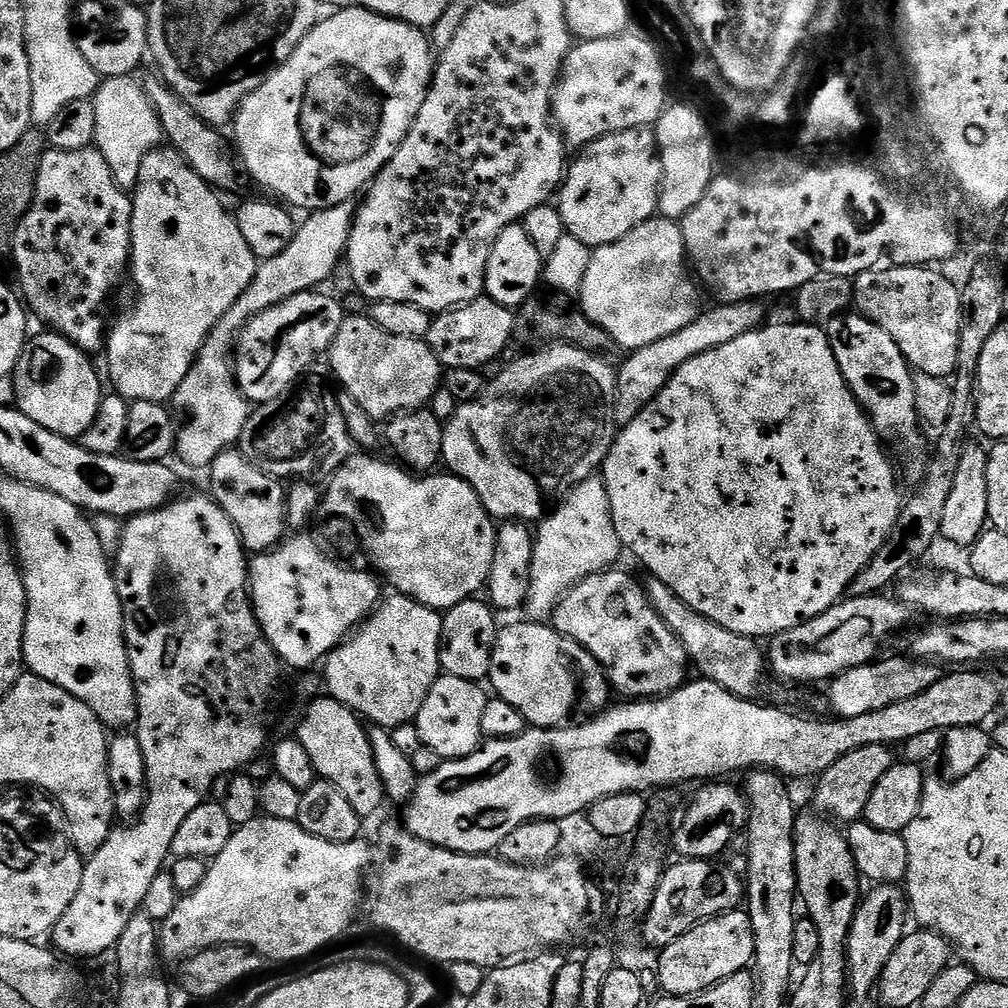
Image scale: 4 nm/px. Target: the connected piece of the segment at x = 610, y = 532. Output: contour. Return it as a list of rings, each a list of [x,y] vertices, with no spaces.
[[[599,475],[587,476],[539,521],[532,542],[532,565],[528,578],[526,609],[533,621],[551,617],[560,599],[588,576],[613,567],[622,553],[618,530],[614,530],[606,486]]]

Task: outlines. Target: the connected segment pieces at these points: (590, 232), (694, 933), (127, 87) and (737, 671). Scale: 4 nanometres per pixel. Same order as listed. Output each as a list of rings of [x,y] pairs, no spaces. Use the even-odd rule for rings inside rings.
[[[651,127],[603,136],[577,156],[580,157],[573,164],[571,161],[558,189],[558,207],[567,235],[578,238],[578,242],[595,250],[610,242],[618,242],[618,238],[630,234],[630,230],[657,215],[660,203],[660,150],[656,146],[656,134]]]
[[[747,911],[721,912],[711,920],[701,920],[659,953],[661,989],[670,996],[698,994],[718,982],[745,971],[754,961],[754,930]]]
[[[109,76],[101,79],[96,95],[91,99],[94,106],[94,134],[96,135],[94,146],[106,158],[106,166],[110,168],[110,174],[119,188],[125,190],[135,189],[138,182],[138,166],[142,158],[148,152],[161,147],[162,133],[160,131],[160,119],[156,116],[148,95],[144,93],[143,83],[132,76]]]
[[[649,579],[646,584],[648,601],[654,606],[656,613],[666,622],[668,629],[682,642],[691,667],[696,668],[701,677],[718,686],[722,690],[730,690],[730,694],[740,696],[744,700],[756,700],[756,691],[764,684],[766,676],[766,656],[755,639],[751,636],[734,634],[734,630],[726,630],[698,614],[686,602],[679,600],[661,580]]]

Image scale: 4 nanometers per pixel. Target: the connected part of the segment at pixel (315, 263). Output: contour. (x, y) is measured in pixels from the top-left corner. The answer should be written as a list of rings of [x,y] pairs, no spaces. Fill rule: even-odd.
[[[349,202],[313,211],[309,215],[312,217],[297,227],[290,246],[286,246],[282,254],[274,254],[274,258],[257,263],[250,286],[242,290],[234,306],[230,306],[230,310],[226,310],[226,314],[218,318],[214,330],[210,330],[196,361],[192,363],[192,368],[186,374],[182,386],[178,386],[174,397],[174,404],[188,412],[184,429],[180,428],[175,437],[174,452],[190,467],[207,469],[219,452],[240,443],[240,435],[250,411],[249,401],[240,393],[234,379],[234,345],[240,331],[248,325],[250,318],[254,318],[262,310],[278,306],[278,302],[286,302],[286,298],[294,298],[294,294],[319,289],[323,280],[331,278],[336,263],[339,260],[341,263],[348,251],[348,235],[356,210],[357,205]]]

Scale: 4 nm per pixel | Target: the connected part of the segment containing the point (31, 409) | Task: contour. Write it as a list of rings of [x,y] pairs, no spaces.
[[[44,330],[41,336],[33,335],[24,345],[18,358],[18,366],[11,374],[12,385],[16,391],[15,407],[19,408],[22,414],[26,414],[26,418],[34,418],[38,426],[46,426],[46,430],[64,436],[67,440],[76,440],[83,436],[98,414],[102,399],[100,376],[88,360],[91,360],[89,353],[82,351],[76,344],[71,344],[58,332]]]

